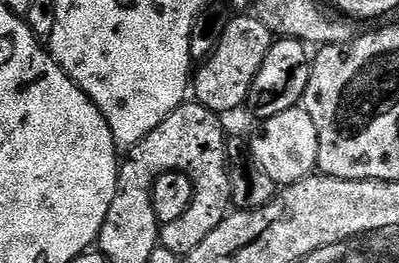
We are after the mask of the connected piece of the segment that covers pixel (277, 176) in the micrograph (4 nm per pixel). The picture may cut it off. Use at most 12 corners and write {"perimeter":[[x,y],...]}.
{"perimeter":[[303,108],[266,118],[249,153],[278,187],[317,170],[319,132]]}

